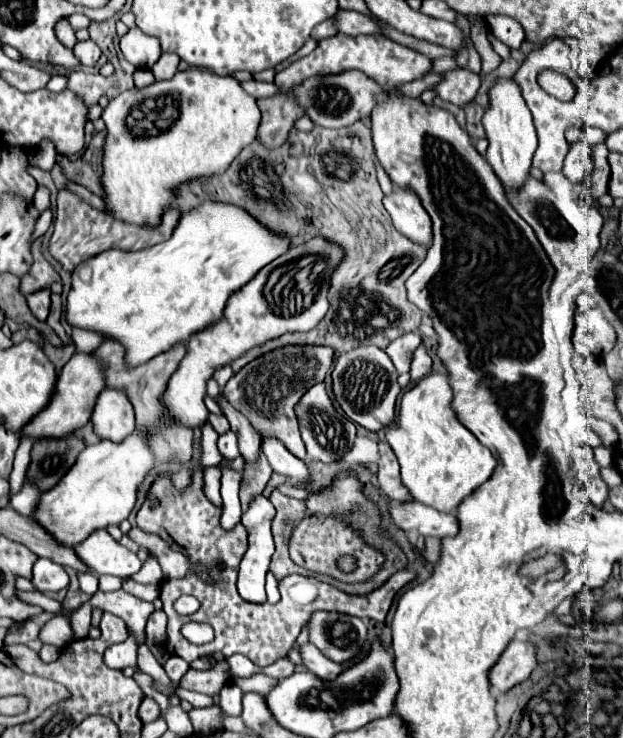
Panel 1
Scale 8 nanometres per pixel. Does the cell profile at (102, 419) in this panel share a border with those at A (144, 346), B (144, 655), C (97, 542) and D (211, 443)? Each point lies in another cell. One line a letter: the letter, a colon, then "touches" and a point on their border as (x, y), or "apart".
A: apart
B: apart
C: apart
D: apart

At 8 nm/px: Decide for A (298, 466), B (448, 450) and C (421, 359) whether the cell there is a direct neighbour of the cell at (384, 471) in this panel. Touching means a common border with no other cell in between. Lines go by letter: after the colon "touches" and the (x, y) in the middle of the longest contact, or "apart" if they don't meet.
A: apart
B: touches (399, 467)
C: apart

